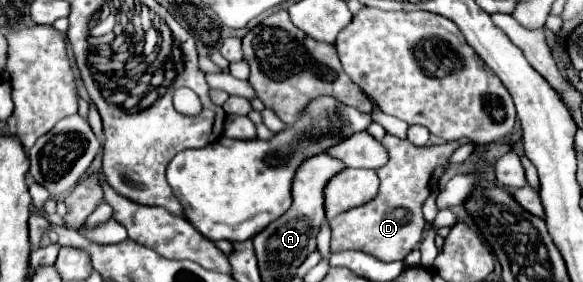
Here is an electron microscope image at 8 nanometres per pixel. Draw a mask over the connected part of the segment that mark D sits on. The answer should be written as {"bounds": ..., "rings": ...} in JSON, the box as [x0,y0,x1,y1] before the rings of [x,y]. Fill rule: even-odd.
{"bounds":[330,134,468,262],"rings":[[[386,134],[382,138],[382,146],[388,152],[388,162],[376,170],[380,178],[380,194],[370,204],[350,208],[330,220],[332,252],[360,250],[384,262],[404,260],[422,240],[422,232],[426,226],[426,220],[422,216],[422,204],[430,196],[430,178],[436,168],[450,166],[450,156],[462,142],[468,140],[416,148],[408,140]]]}

